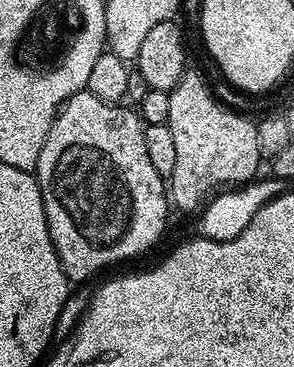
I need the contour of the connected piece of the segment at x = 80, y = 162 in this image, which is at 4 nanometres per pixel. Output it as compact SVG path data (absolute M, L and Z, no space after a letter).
M86 89L74 93L67 99L64 106L57 113L56 119L52 122L52 128L46 137L46 145L42 145L42 153L38 157L38 165L34 174L40 184L42 201L46 209L48 232L52 238L52 244L58 253L62 269L67 273L69 280L73 284L80 283L83 279L88 279L91 275L98 274L103 267L112 267L115 263L124 263L127 259L132 259L135 255L140 255L143 251L150 250L164 235L164 226L168 223L168 211L170 212L170 195L166 190L165 176L160 175L158 169L154 169L153 163L150 162L150 156L146 153L144 128L145 124L131 106L107 103L98 97L94 97L94 93L90 93Z

